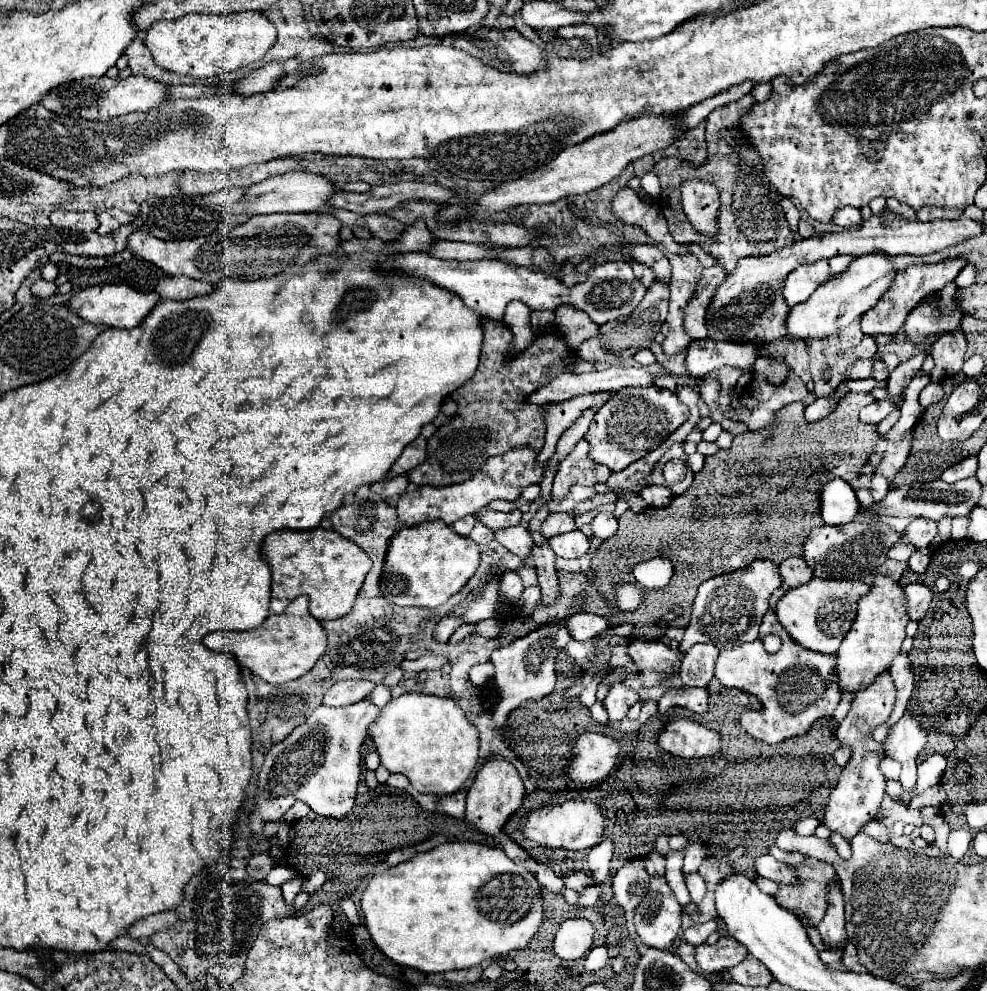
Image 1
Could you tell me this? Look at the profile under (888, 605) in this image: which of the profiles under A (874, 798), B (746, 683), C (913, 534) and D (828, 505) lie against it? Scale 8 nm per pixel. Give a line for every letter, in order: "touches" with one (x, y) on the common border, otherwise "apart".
A: touches (871, 682)
B: touches (837, 675)
C: apart
D: apart

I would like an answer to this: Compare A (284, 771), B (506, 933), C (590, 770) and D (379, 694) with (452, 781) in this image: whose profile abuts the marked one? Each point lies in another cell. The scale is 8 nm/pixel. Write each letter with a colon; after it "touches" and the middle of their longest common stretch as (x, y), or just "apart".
A: touches (372, 722)
B: apart
C: apart
D: touches (386, 703)

